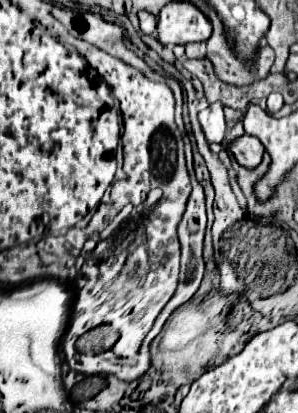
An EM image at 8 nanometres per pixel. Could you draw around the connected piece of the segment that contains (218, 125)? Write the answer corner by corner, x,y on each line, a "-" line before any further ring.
213,102
207,108
199,112
199,122
205,132
205,138
209,142
223,142
225,138
225,116
223,116
223,104

